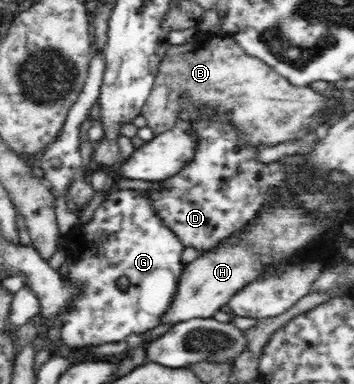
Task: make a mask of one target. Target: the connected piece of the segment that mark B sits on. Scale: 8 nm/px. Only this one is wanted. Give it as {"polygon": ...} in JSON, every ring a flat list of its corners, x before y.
{"polygon":[[219,34,184,45,168,46,158,77,141,111,155,136,169,131,180,119,180,97,190,97,198,108,206,107,222,115,236,132,236,142,241,149,246,145,272,147,296,139,312,140,310,133,320,129,322,123,328,123,332,107,338,105,338,99,329,93,290,83,264,61,246,56,233,39]]}

